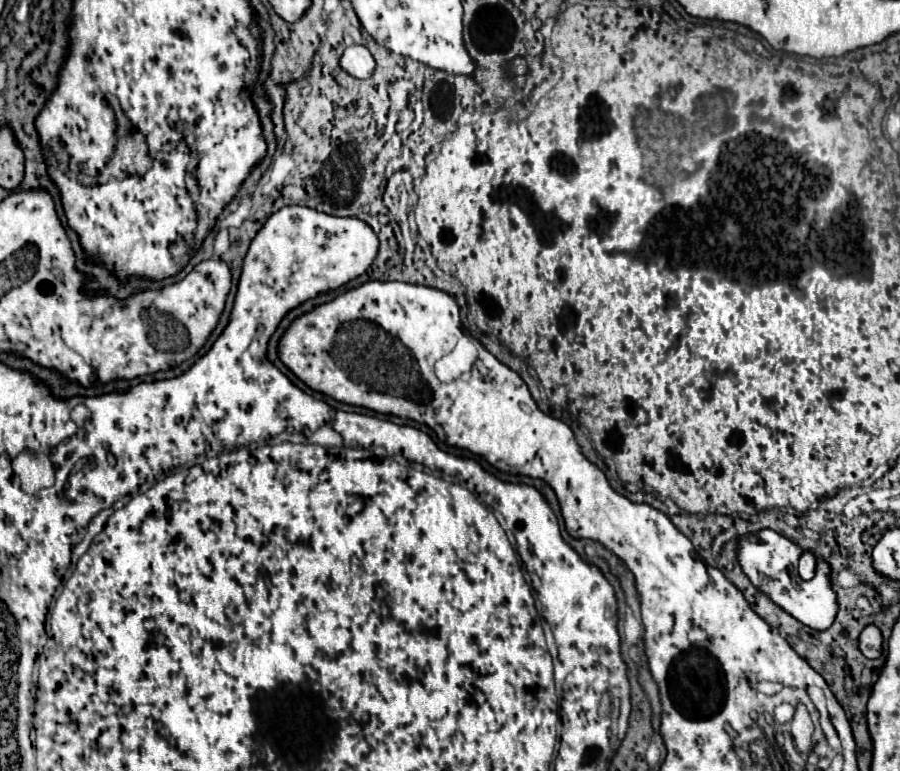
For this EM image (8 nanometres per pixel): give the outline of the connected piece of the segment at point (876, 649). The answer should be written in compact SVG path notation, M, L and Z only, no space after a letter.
M869 623L869 625L865 625L863 633L865 633L865 651L863 651L863 655L867 659L877 659L881 655L881 643L883 643L879 627Z

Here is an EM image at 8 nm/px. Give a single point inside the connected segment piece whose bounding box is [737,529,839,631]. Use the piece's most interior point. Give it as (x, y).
(769, 559)

